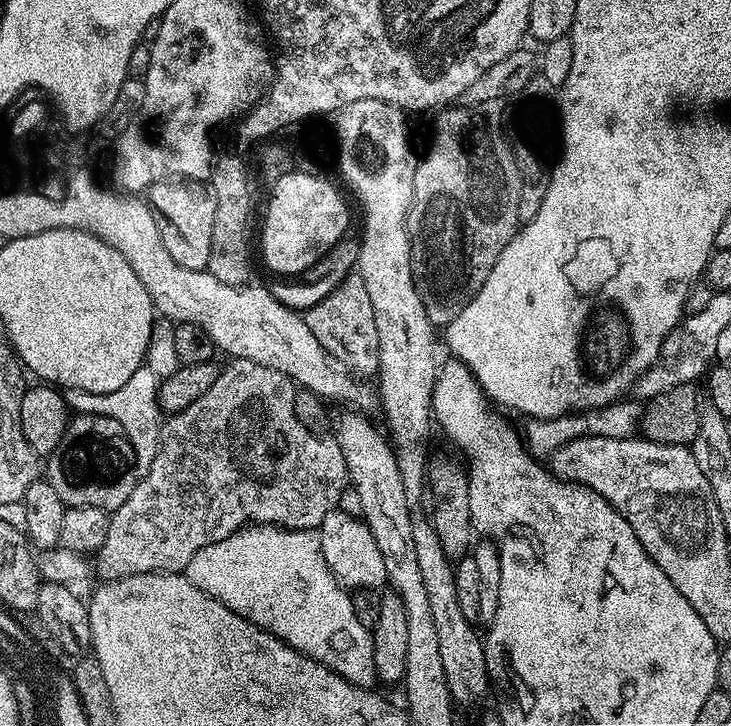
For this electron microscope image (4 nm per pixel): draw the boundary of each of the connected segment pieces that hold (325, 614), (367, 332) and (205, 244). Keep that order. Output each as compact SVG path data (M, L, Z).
M249 524L230 538L214 542L188 563L186 575L198 590L210 598L222 602L234 614L258 625L264 632L274 634L294 650L312 660L324 664L331 672L337 672L346 682L359 688L372 688L377 683L374 666L372 633L354 614L351 595L336 583L326 566L322 554L319 531L311 528L282 528L274 524Z
M349 274L326 298L303 313L310 334L346 371L357 378L375 377L380 370L378 358L378 326L374 326L374 306L366 294L366 282L358 274Z
M156 182L151 185L151 192L151 209L156 213L162 243L166 245L170 258L174 258L178 266L186 266L186 270L205 271L214 238L215 192L200 182Z

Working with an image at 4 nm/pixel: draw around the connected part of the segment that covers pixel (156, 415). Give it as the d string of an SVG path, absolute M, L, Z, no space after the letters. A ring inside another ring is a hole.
M144 365L136 370L129 381L118 390L108 391L106 394L94 394L92 391L66 388L61 393L71 411L79 415L105 416L122 426L128 443L135 452L136 466L147 468L153 464L157 456L157 446L160 445L160 427L164 421L162 409L158 403L159 383L160 379ZM116 408L120 408L120 416L116 416Z

